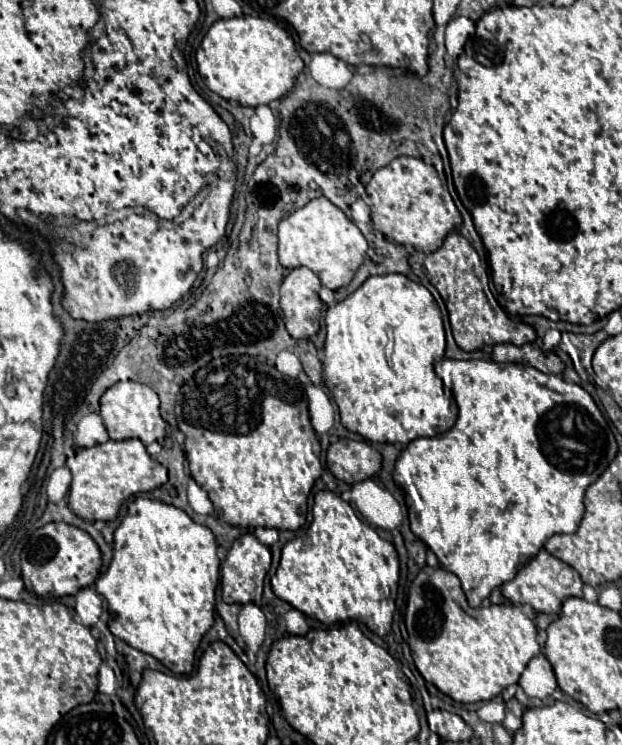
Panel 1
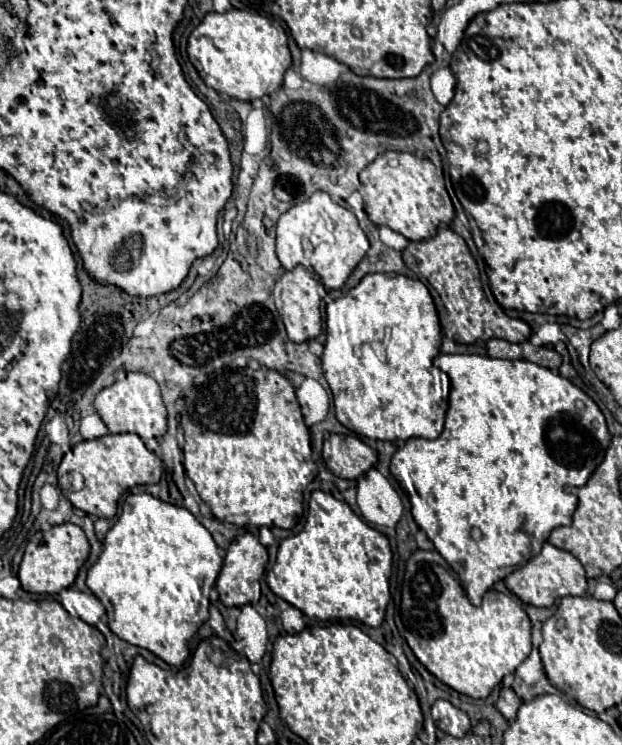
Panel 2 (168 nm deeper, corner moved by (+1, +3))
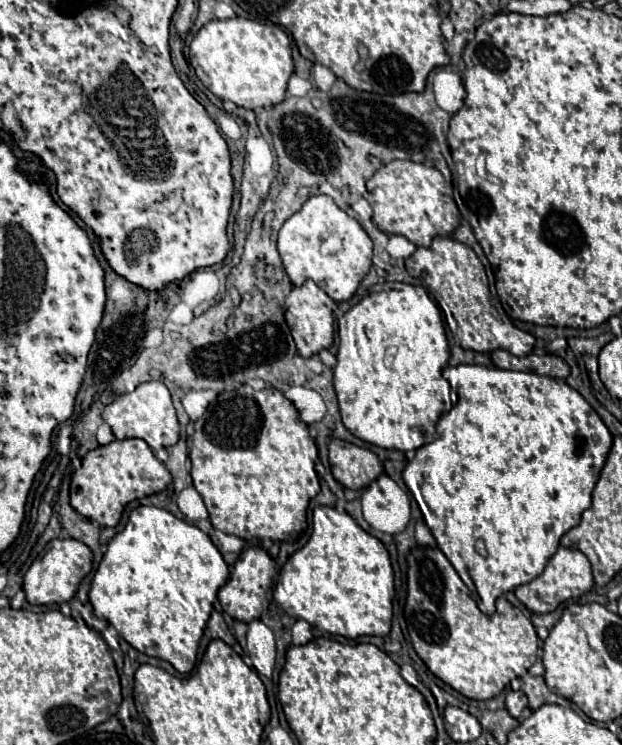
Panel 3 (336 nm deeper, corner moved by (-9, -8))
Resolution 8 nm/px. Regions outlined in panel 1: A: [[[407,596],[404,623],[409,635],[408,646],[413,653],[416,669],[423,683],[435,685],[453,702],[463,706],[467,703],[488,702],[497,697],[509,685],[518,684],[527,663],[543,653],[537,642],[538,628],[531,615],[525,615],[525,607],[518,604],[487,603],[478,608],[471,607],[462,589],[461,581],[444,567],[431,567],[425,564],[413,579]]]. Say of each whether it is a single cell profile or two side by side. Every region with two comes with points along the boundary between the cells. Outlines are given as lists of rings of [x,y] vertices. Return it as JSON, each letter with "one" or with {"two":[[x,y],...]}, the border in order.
{"A":"one"}

